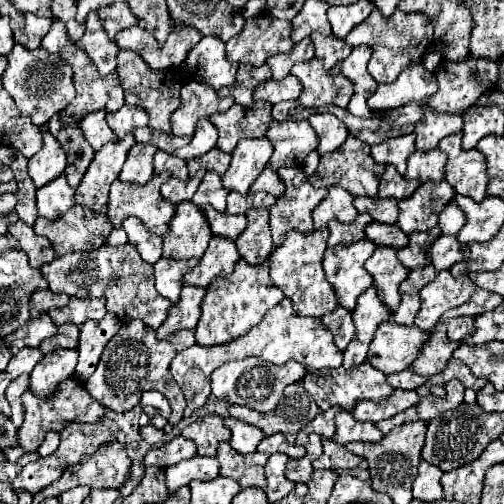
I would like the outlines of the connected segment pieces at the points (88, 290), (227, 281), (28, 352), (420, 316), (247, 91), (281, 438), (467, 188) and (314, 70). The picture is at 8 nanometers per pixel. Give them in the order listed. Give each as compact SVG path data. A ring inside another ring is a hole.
M131 243L123 247L103 245L97 251L69 253L41 267L41 273L47 279L49 289L57 295L65 293L69 297L81 297L81 299L105 297L107 311L117 315L121 323L141 319L149 329L157 331L169 315L171 303L155 289L153 265L145 263Z
M241 259L241 265L235 267L235 271L229 277L217 277L209 289L207 295L201 303L201 317L195 329L197 343L203 347L215 347L215 345L225 345L233 339L239 339L241 335L249 333L261 319L263 315L273 309L277 303L283 299L283 291L273 285L269 275L269 259L263 263L251 265Z
M21 349L17 355L11 357L9 365L7 365L7 373L11 375L11 379L17 379L23 373L31 373L33 367L43 359L43 353L39 349Z
M449 271L437 273L437 277L421 289L421 309L415 317L415 325L423 331L431 331L437 319L453 307L463 305L477 285L467 277L453 277Z
M241 65L237 71L237 79L233 85L227 87L229 95L233 95L235 103L249 109L253 105L253 93L261 81L271 79L271 69L267 65L263 67L251 67L251 65Z
M275 433L275 435L271 435L271 437L265 437L265 439L257 445L257 451L267 453L267 455L281 453L283 449L289 449L289 443L287 443L285 435L281 435L281 433Z
M461 133L449 135L441 139L439 149L447 155L445 165L445 179L459 195L467 195L473 201L481 203L485 199L487 187L487 171L483 155L473 151L463 151L461 147Z
M311 59L307 63L293 65L291 75L299 79L303 85L303 93L299 103L305 107L323 107L323 105L337 105L347 107L353 85L343 75L331 75L323 69L321 59Z

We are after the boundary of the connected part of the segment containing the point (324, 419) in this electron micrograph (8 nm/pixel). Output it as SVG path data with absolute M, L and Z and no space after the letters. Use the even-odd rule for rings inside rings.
M329 409L325 413L319 413L311 423L307 423L299 433L297 433L297 441L295 445L303 445L305 441L309 441L309 433L317 433L321 437L333 437L335 435L335 423L333 423L333 417L335 417L337 409Z

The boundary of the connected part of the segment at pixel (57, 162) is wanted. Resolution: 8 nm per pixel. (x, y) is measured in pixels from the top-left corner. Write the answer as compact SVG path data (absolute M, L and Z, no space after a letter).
M43 125L41 131L43 131L43 149L29 159L29 175L37 189L57 179L67 167L65 151L57 143L57 139L47 131L47 125Z

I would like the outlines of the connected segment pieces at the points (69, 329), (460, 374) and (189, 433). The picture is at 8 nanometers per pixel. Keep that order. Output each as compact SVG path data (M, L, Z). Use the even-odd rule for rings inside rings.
M65 323L65 325L59 327L57 335L51 337L51 339L45 339L39 349L43 353L51 353L51 351L57 351L57 349L75 349L77 343L79 343L79 329L77 329L77 325Z
M451 359L451 361L447 363L445 371L441 371L439 375L435 375L433 379L427 379L427 383L417 389L419 397L425 397L425 395L431 391L431 387L435 387L435 385L445 385L449 379L461 379L461 383L463 383L465 387L471 387L471 389L475 389L475 391L479 391L479 389L485 387L485 383L487 383L485 377L473 377L473 373L469 371L469 367L465 367L465 363L461 363L461 361L457 361L457 359Z
M207 415L201 421L191 423L189 427L185 427L181 431L181 435L185 439L191 439L197 447L197 455L205 455L205 457L215 457L217 453L217 445L221 441L229 441L231 431L223 425L223 419L217 415Z

